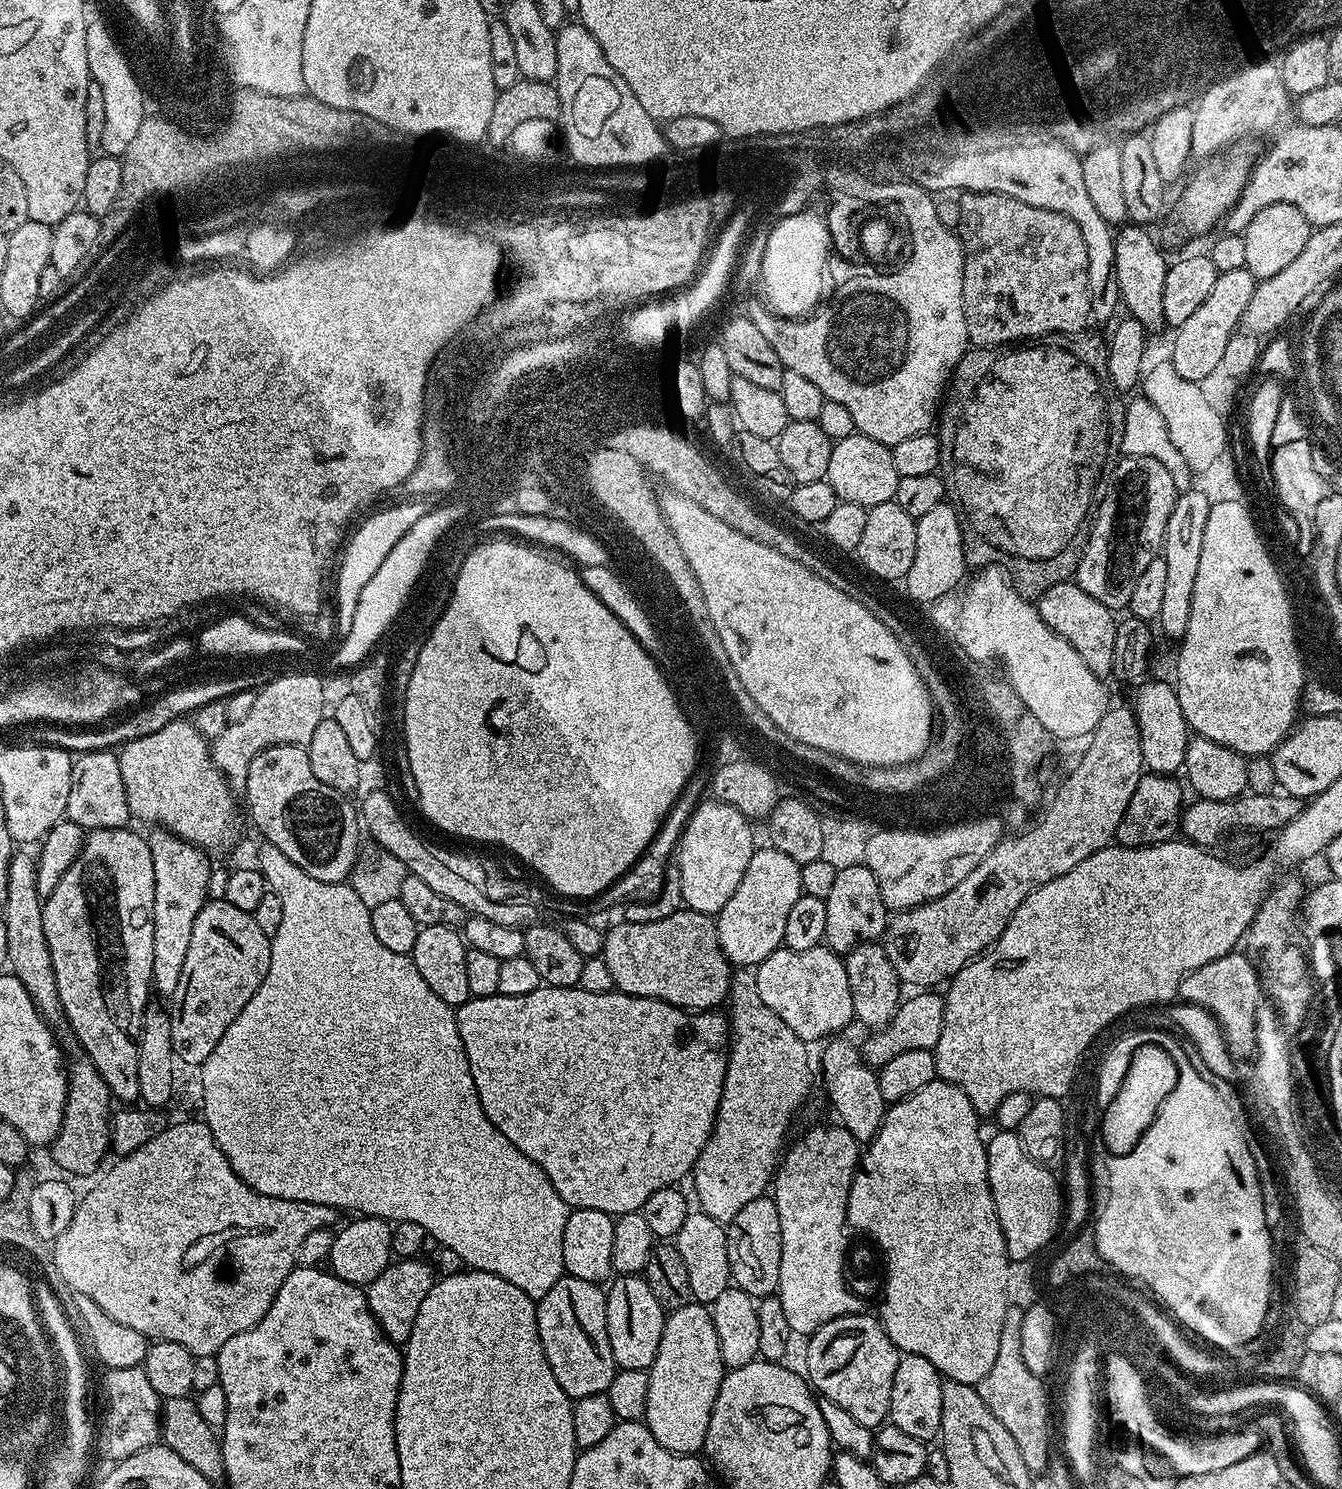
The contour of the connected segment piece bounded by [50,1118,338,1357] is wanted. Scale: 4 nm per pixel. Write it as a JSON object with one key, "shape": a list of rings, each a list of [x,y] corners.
{"shape":[[[203,1119],[184,1120],[181,1124],[169,1123],[150,1142],[138,1146],[138,1150],[121,1155],[120,1161],[89,1190],[79,1197],[74,1218],[70,1218],[70,1226],[58,1234],[58,1238],[50,1248],[50,1264],[56,1267],[56,1272],[73,1288],[76,1296],[90,1298],[114,1322],[122,1322],[122,1326],[130,1326],[130,1330],[138,1330],[138,1334],[148,1337],[149,1341],[165,1340],[166,1342],[178,1342],[178,1346],[186,1346],[193,1356],[215,1356],[234,1334],[242,1334],[242,1330],[250,1330],[270,1310],[270,1302],[278,1294],[282,1282],[297,1267],[296,1255],[298,1246],[310,1230],[315,1228],[332,1228],[335,1225],[337,1209],[310,1202],[298,1202],[297,1200],[283,1200],[277,1196],[258,1194],[232,1169],[226,1154],[218,1146],[210,1126]]]}

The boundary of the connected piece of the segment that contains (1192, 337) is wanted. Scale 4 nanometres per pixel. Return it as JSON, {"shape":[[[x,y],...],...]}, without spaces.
{"shape":[[[1248,268],[1220,272],[1202,306],[1198,306],[1198,310],[1194,310],[1193,316],[1186,318],[1182,326],[1174,329],[1173,336],[1176,337],[1172,340],[1170,359],[1182,378],[1204,382],[1207,376],[1217,375],[1226,344],[1241,325],[1243,311],[1246,310],[1257,283],[1256,276],[1250,274]]]}

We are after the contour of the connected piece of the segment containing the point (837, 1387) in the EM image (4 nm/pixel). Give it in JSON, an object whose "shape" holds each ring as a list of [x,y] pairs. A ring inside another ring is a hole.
{"shape":[[[868,1315],[834,1318],[811,1333],[806,1340],[808,1349],[804,1352],[803,1371],[809,1385],[821,1397],[842,1407],[851,1417],[860,1420],[862,1426],[872,1430],[888,1420],[894,1370],[898,1370],[902,1353],[890,1342],[879,1319]]]}

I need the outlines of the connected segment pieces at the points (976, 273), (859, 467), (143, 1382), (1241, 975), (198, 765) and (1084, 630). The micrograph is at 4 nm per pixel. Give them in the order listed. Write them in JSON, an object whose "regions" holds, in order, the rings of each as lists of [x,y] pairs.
{"regions":[[[[964,192],[960,200],[960,228],[958,227],[958,235],[960,237],[960,245],[964,247],[964,277],[962,278],[962,310],[966,316],[966,330],[968,331],[968,339],[977,348],[996,348],[999,344],[1011,344],[1013,342],[1024,342],[1029,338],[1043,338],[1053,334],[1079,334],[1089,327],[1092,311],[1090,310],[1090,290],[1086,290],[1086,242],[1082,242],[1082,230],[1078,230],[1078,226],[1074,226],[1074,222],[1070,218],[1066,218],[1062,214],[1058,214],[1054,210],[1042,210],[1038,206],[1030,206],[1026,202],[1018,202],[1018,198],[1010,198],[1004,196],[1001,192]]],[[[859,434],[833,443],[826,479],[834,490],[837,501],[857,504],[866,509],[878,506],[882,502],[890,502],[896,498],[900,477],[898,470],[894,470],[894,458],[889,445],[874,442],[874,438]]],[[[143,1367],[109,1368],[104,1376],[104,1421],[98,1424],[98,1452],[108,1462],[119,1462],[151,1448],[162,1436],[162,1397],[150,1386]]],[[[1233,950],[1222,958],[1214,958],[1206,962],[1206,966],[1189,972],[1180,984],[1178,996],[1183,1003],[1196,1004],[1212,1014],[1220,1026],[1230,1054],[1235,1056],[1237,1061],[1251,1061],[1255,1057],[1256,1022],[1261,1015],[1262,993],[1260,976],[1243,951]]],[[[179,718],[172,720],[168,725],[162,726],[161,729],[154,733],[146,734],[144,737],[139,737],[137,740],[130,741],[119,749],[120,769],[122,770],[122,786],[126,786],[126,802],[128,803],[129,813],[133,817],[136,816],[140,820],[145,820],[146,823],[152,824],[157,829],[165,832],[172,832],[178,838],[182,838],[187,844],[193,844],[195,848],[203,848],[209,854],[215,852],[224,852],[236,840],[236,800],[233,789],[228,787],[228,781],[224,779],[224,775],[216,768],[216,763],[212,761],[209,741],[205,740],[202,734],[198,734],[198,730],[192,725],[191,719]]],[[[1064,580],[1061,584],[1050,586],[1050,590],[1046,590],[1035,601],[1035,605],[1040,611],[1042,622],[1046,622],[1046,626],[1050,626],[1054,634],[1074,646],[1078,658],[1082,658],[1082,662],[1095,676],[1112,676],[1114,634],[1118,623],[1117,613],[1113,609],[1102,606],[1098,598],[1090,598],[1090,594],[1086,594],[1086,590],[1082,590],[1080,585],[1072,580]]]]}

